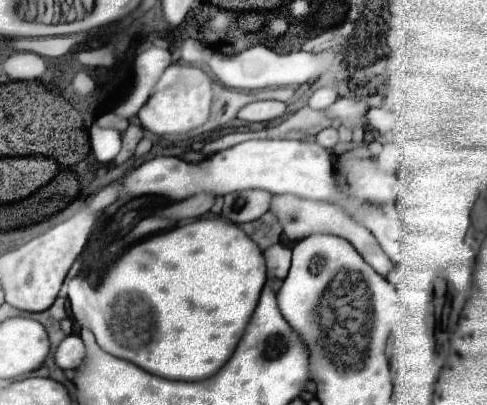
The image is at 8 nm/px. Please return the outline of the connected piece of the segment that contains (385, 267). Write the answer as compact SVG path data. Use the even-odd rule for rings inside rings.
M275 195L273 201L271 201L271 211L277 215L279 223L283 225L283 233L291 239L291 241L297 241L297 239L303 239L303 237L309 237L311 233L331 233L331 235L339 235L347 241L351 241L351 245L355 245L355 249L359 251L359 255L383 277L387 277L395 263L385 255L385 251L381 249L381 245L377 243L377 239L361 225L357 225L355 221L351 221L347 215L341 213L341 209L335 209L335 205L327 205L323 201L303 201L299 197L279 197Z

